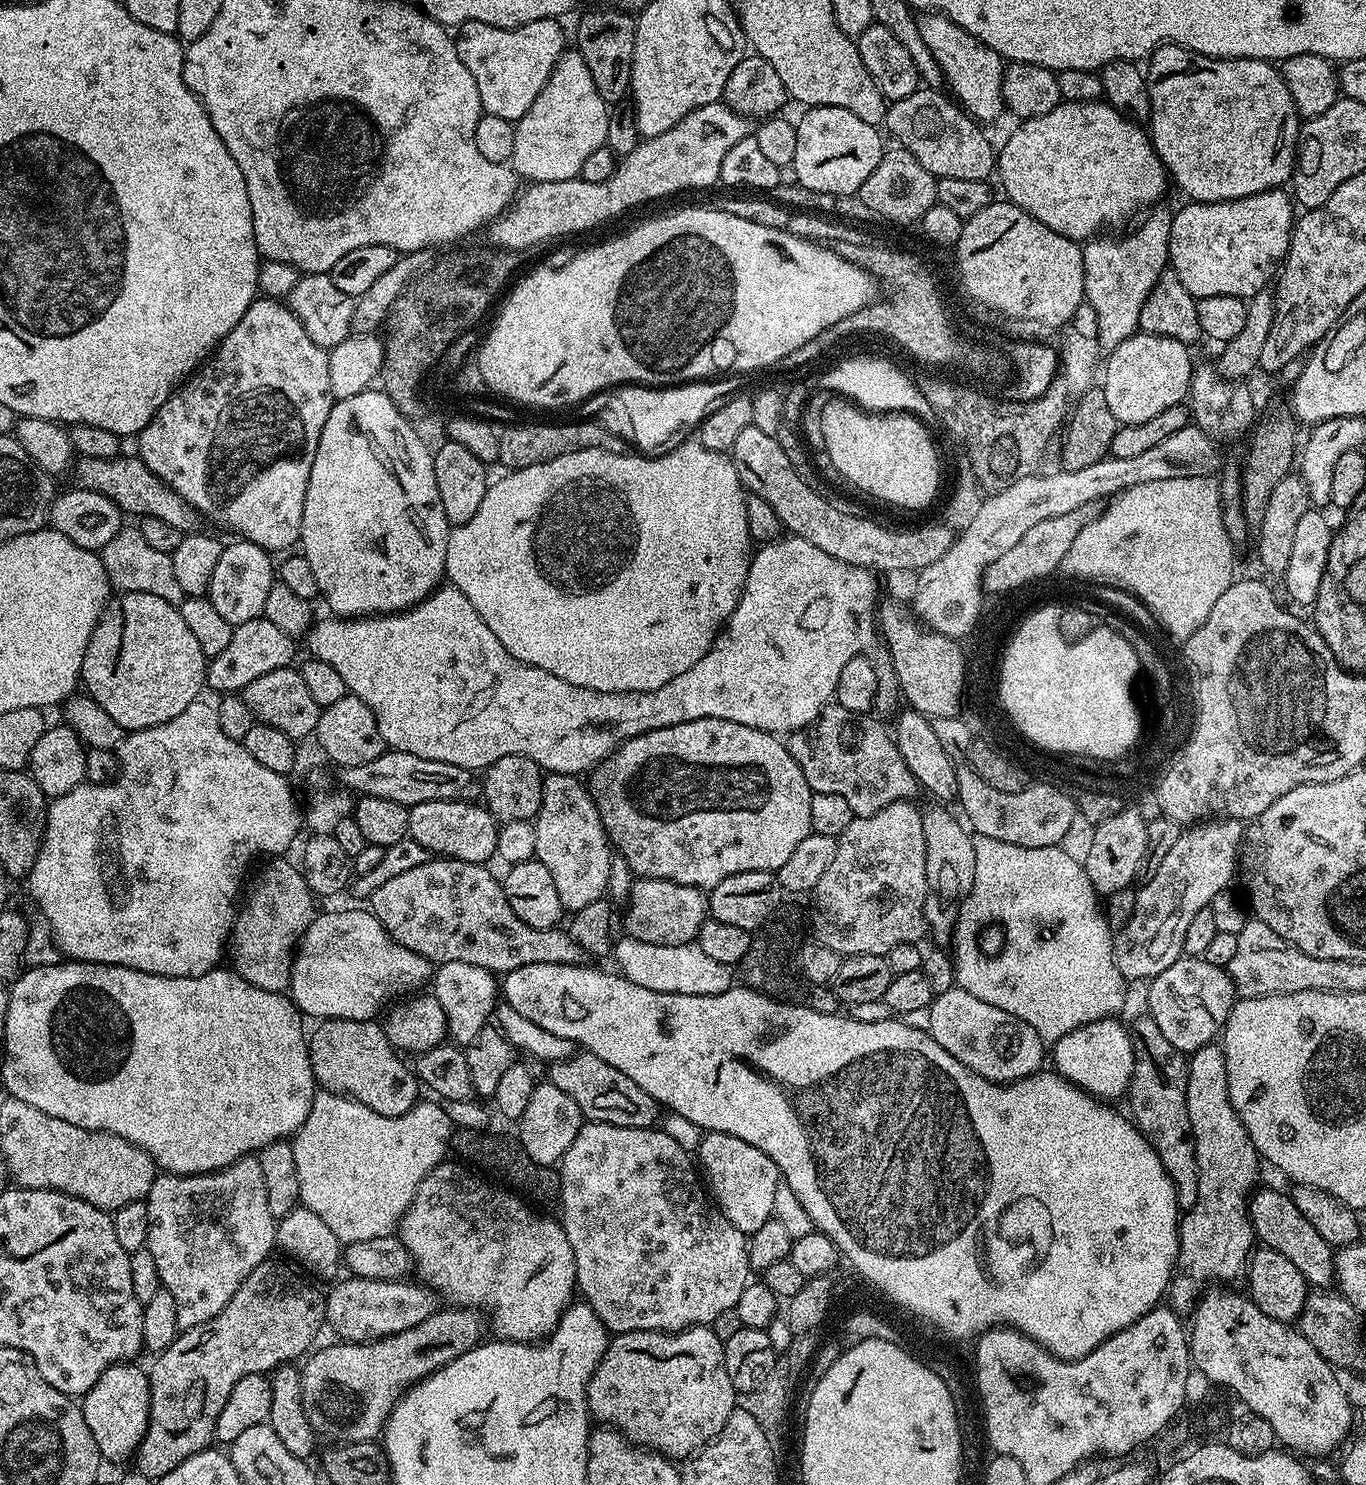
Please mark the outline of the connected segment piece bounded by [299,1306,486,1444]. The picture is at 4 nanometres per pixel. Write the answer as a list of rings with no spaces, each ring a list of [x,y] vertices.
[[[444,1306],[426,1322],[381,1340],[317,1347],[299,1369],[302,1408],[315,1435],[341,1444],[375,1441],[401,1396],[431,1372],[476,1347],[485,1339],[484,1332],[486,1336],[485,1321],[477,1309]]]

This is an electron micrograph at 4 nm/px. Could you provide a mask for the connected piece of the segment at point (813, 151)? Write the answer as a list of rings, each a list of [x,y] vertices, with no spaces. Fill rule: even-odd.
[[[809,107],[808,112],[796,124],[798,134],[798,150],[794,150],[794,170],[798,174],[798,184],[806,190],[818,190],[822,194],[835,196],[854,196],[859,193],[862,182],[874,174],[878,162],[885,154],[886,145],[880,141],[881,129],[875,124],[862,122],[858,114],[848,108],[814,108]]]

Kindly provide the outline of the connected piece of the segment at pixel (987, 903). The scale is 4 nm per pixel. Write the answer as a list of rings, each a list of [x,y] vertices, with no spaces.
[[[973,835],[972,841],[974,842],[974,886],[962,902],[954,933],[955,983],[959,988],[966,990],[966,994],[974,994],[978,1002],[998,1006],[998,1010],[1006,1010],[1006,1014],[1010,1014],[1014,1019],[1034,1026],[1034,1030],[1045,1042],[1061,1040],[1066,1034],[1070,1034],[1070,1030],[1078,1030],[1090,1022],[1106,1020],[1120,1014],[1116,1012],[1124,1008],[1126,979],[1119,972],[1118,966],[1115,965],[1115,958],[1112,956],[1114,930],[1108,924],[1105,909],[1086,874],[1083,863],[1077,857],[1075,860],[1064,846],[1038,846],[1037,848],[1010,846],[1010,842],[998,842],[998,838],[977,835]]]

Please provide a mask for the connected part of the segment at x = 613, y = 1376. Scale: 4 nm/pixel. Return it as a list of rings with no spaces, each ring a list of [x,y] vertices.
[[[708,1326],[684,1328],[681,1332],[621,1332],[613,1335],[608,1341],[606,1354],[598,1362],[590,1382],[586,1385],[586,1391],[588,1394],[588,1414],[593,1421],[604,1426],[611,1426],[617,1432],[621,1432],[626,1439],[631,1440],[633,1444],[658,1452],[676,1462],[695,1456],[704,1445],[712,1441],[722,1430],[722,1426],[726,1426],[726,1418],[730,1418],[730,1414],[735,1412],[738,1407],[737,1390],[730,1382],[730,1374],[726,1374],[724,1342],[720,1341]]]

